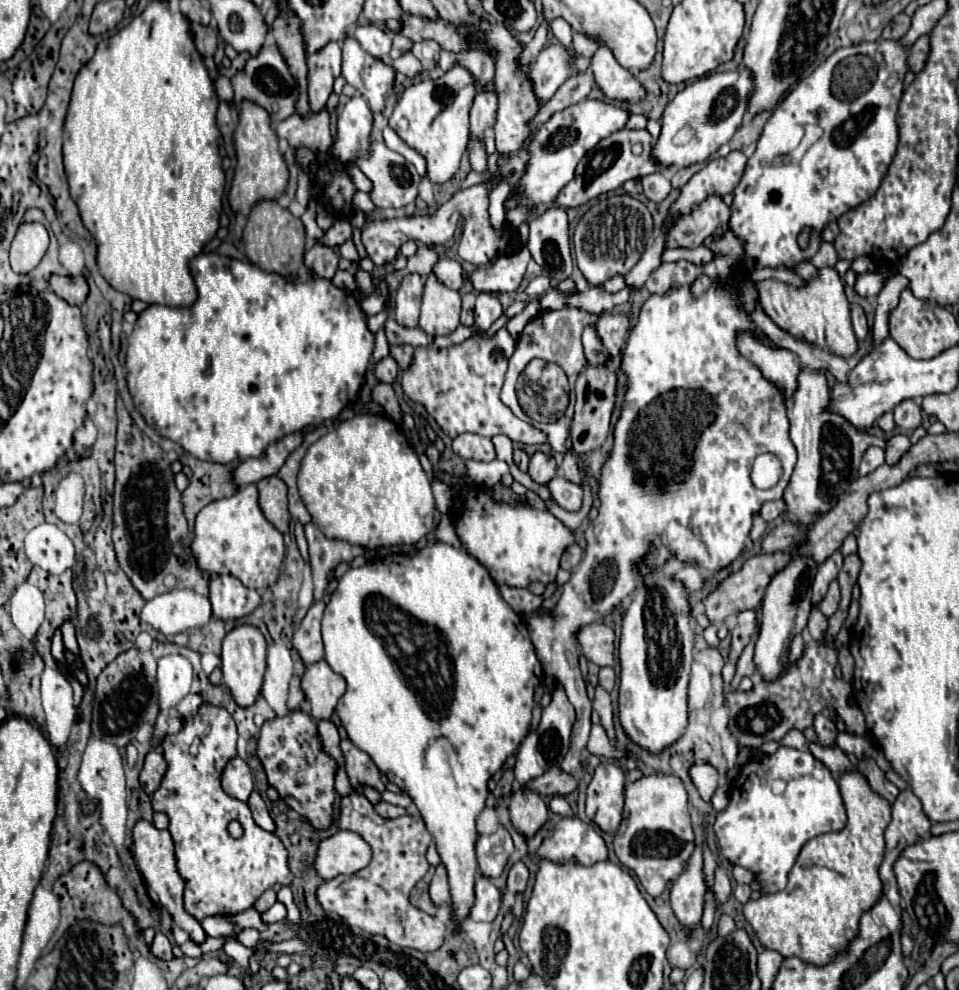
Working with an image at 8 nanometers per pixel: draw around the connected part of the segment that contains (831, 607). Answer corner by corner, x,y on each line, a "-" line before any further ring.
833,580
833,582
829,584
829,590
827,590
823,602
819,604
819,608
821,608
821,612
829,618
829,616
837,610
837,606
839,606
839,584
837,584
837,580

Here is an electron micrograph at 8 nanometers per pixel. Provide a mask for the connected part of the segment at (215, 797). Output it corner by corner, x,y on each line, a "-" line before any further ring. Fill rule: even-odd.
203,704
195,718
189,718
181,732
167,734
163,740
163,756
167,760
167,774
159,786
159,790
151,796
153,810
165,812
169,816
169,832
173,836
175,844
175,860
177,860
177,872
185,880
185,910
195,916
199,922
207,916
235,916
239,912
245,912
253,908
257,898
273,888
275,884
291,886
291,868
287,866
287,850
283,850
283,844
279,838
271,832
265,832
253,822
251,810
245,802
239,802
223,792
219,786
219,778
223,774
223,766
237,756
237,726
231,714
219,706
-
193,738
199,738
197,756
189,754
189,746
-
237,820
243,826
241,838
231,838
227,826
229,822

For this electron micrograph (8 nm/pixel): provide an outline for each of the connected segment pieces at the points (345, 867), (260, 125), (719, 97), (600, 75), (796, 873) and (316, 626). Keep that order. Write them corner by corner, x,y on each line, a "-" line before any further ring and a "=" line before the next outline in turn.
341,830
319,844
315,870
323,880
331,880
339,874
359,872
371,858
371,846
367,846
359,834
=
243,100
237,106
237,110
239,110
239,124
235,130
237,166
235,166
235,178
233,178
229,202
231,202
233,210
249,214
253,204
257,204
259,200
267,200
267,198
277,200
283,194
283,190
287,186
289,170
287,170
287,162
283,160
283,156
279,152
277,134
271,128
271,118
269,118
267,110
263,110
261,106
257,106
255,102
249,102
249,100
=
745,66
731,72
715,72
687,84
663,112
663,130
653,146
655,162
661,166
689,166
707,160
719,146
727,144
741,126
753,86
751,70
=
605,44
595,52
593,62
591,62
591,70
595,74
597,86
611,100
637,102
645,96
645,90
637,82
637,78
615,60
611,48
=
849,770
841,774
839,788
847,808
847,818
849,818
847,826
839,832
819,834
803,846
789,874
789,882
785,890
763,894
761,898
749,900
743,906
745,920
753,926
759,942
765,948
777,950
781,956
799,956
811,964
827,964
839,950
843,950
855,938
861,914
869,910
881,896
879,864
883,862
883,852
885,852
883,834
891,822
891,804
883,796
875,794
867,778
857,770
=
315,602
307,616
301,620
299,628
293,634
293,646
301,654
303,662
309,666
323,658
323,642
321,642
321,618
323,618
325,602

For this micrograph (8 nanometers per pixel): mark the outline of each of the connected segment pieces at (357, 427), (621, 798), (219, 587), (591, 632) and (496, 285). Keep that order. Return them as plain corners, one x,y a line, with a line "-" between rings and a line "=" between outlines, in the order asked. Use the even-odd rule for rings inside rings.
357,414
311,444
299,470
299,494
313,516
313,524
317,524
327,538
347,540
363,548
411,546
433,528
435,502
429,478
409,440
401,434
397,424
385,416
=
599,764
587,788
587,816
605,832
617,832
625,804
625,770
615,764
=
229,574
211,576
209,600
213,606
213,616
221,620
237,620
251,614
261,604
257,590
245,588
235,576
=
593,622
591,626
585,626
579,632
579,646
581,646
583,654
597,666
613,666
615,664
613,642
615,642
613,628
603,622
=
523,246
521,250
513,252
511,256
501,256
489,268
481,268
473,272
471,280
477,292
501,292
511,294
517,292
523,276
527,272
527,264
531,260
529,250

